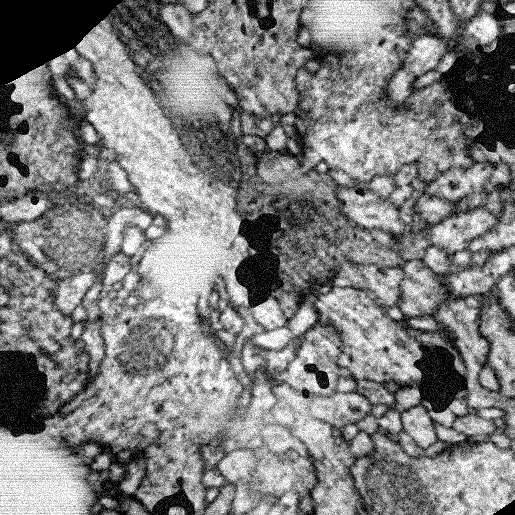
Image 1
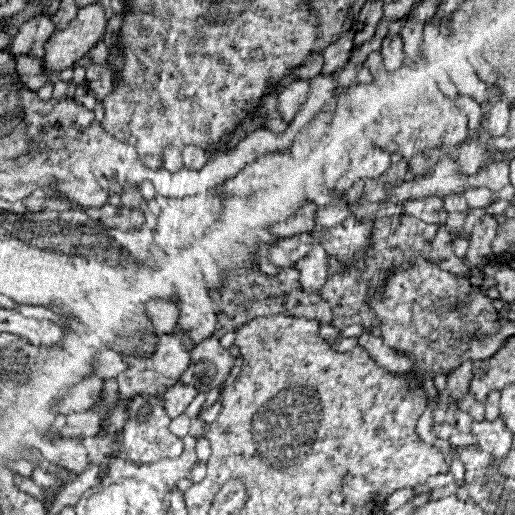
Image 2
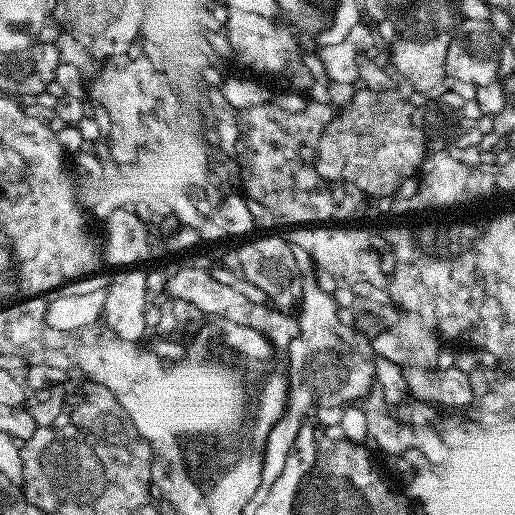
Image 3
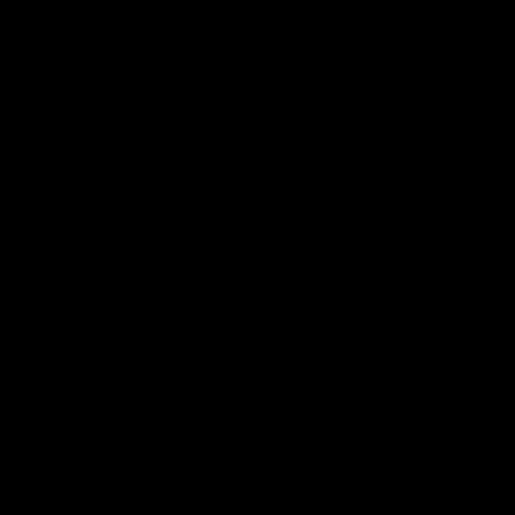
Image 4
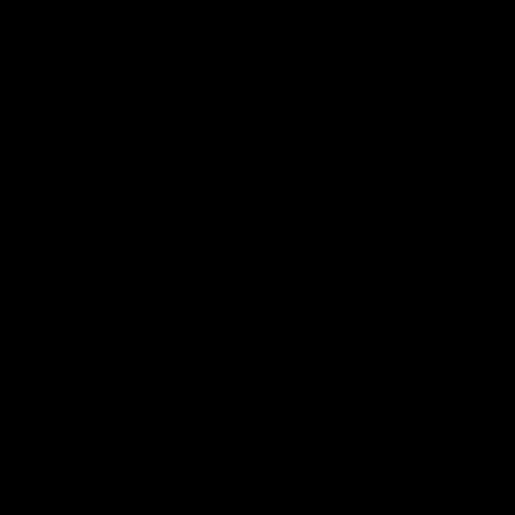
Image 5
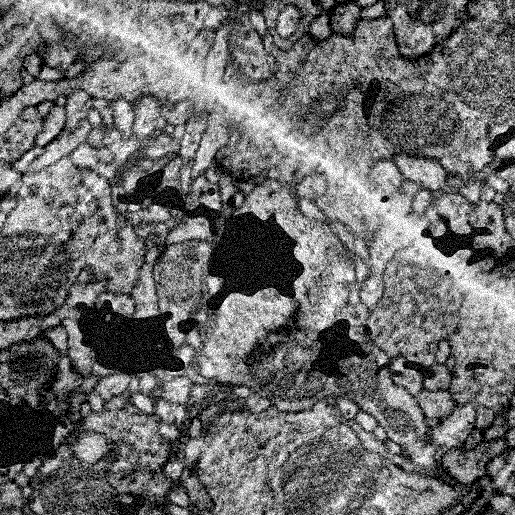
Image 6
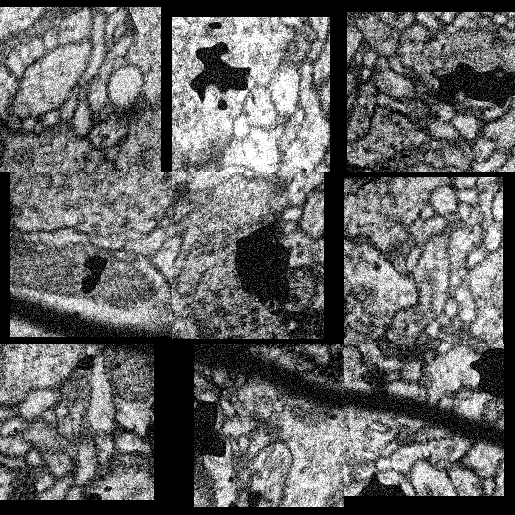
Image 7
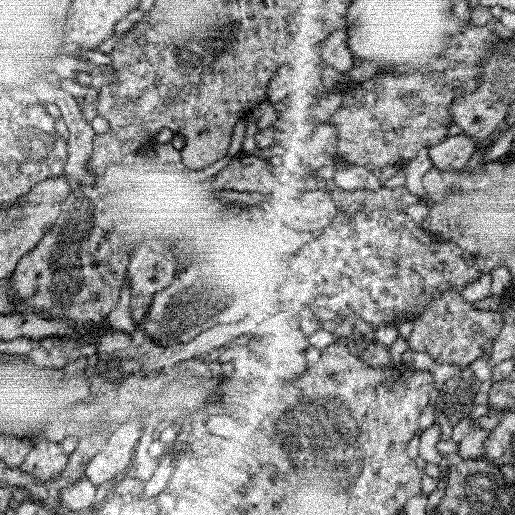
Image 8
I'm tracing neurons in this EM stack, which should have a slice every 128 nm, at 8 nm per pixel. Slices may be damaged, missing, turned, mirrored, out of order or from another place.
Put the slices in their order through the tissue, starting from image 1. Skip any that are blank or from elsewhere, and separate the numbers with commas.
1, 7, 2, 3, 8, 6

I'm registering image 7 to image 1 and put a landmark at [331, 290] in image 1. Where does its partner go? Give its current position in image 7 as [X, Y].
[300, 217]

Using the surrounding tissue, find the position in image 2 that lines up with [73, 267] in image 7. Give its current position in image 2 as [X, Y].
[56, 228]

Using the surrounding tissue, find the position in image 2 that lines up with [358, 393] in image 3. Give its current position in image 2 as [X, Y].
[130, 369]

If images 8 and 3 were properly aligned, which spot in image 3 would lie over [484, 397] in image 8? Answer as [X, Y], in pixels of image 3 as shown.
[444, 95]

